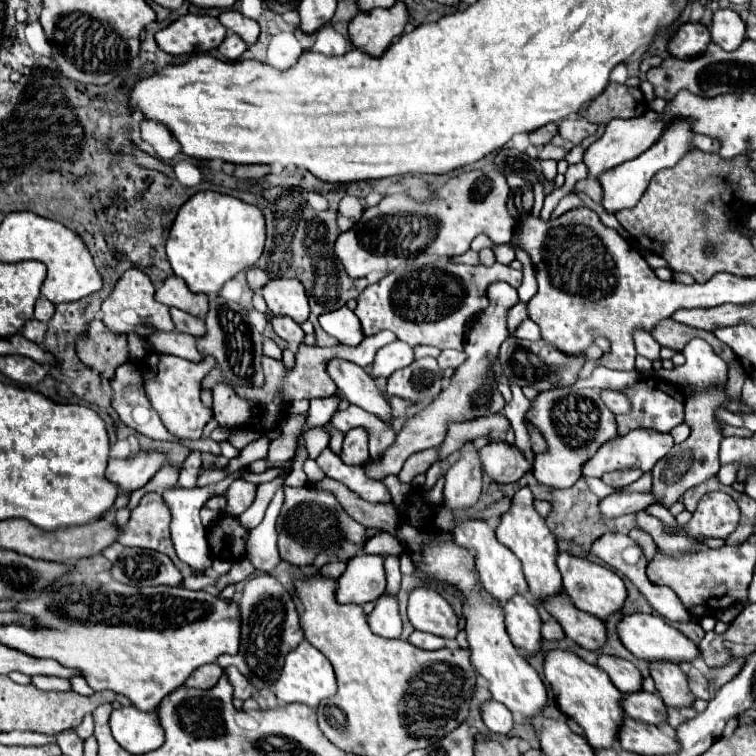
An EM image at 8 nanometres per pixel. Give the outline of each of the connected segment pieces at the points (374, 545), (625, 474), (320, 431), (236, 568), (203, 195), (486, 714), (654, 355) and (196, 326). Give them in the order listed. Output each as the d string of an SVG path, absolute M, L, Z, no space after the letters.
M379 531L375 533L371 539L367 539L365 543L365 553L373 553L373 555L399 555L399 541L385 533L385 531Z
M631 469L631 471L615 471L615 473L607 473L603 475L603 483L611 485L611 487L623 487L623 485L629 485L633 481L637 481L639 477L643 475L641 469Z
M329 425L323 427L313 427L305 433L305 443L307 443L307 451L309 457L315 459L319 455L319 451L323 451L329 445Z
M241 559L241 561L235 561L233 563L233 567L231 567L231 571L227 573L227 575L223 575L223 577L219 577L219 591L227 585L227 579L231 579L231 583L239 583L239 581L243 581L243 579L247 579L251 573L255 571L255 567L251 565L251 561L249 559Z
M199 191L177 211L167 239L167 257L173 273L183 277L193 293L217 293L239 271L257 263L265 237L265 217L259 207L217 191Z
M487 701L481 707L481 717L485 721L485 725L499 735L509 735L509 731L513 729L513 715L511 711L507 711L507 707L503 707L503 703L497 701Z
M635 331L635 347L637 353L651 359L651 361L659 361L659 349L661 345L651 337L651 333L645 331Z
M171 307L169 313L171 313L171 319L173 319L177 331L189 333L193 337L197 337L197 335L203 333L203 319L195 317L195 315L189 315L189 313L185 313L181 309L175 309L175 307Z

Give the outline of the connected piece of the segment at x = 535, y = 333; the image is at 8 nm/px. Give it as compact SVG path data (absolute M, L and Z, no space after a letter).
M527 321L527 323L521 323L521 327L519 327L519 331L515 333L515 337L519 337L519 339L527 339L527 341L539 341L541 339L541 329L539 329L539 325L535 323L535 321Z

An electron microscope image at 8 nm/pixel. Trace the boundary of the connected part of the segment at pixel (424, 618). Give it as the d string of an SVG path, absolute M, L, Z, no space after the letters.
M417 587L409 595L409 621L415 629L439 635L443 639L455 639L459 633L459 619L453 607L429 587Z

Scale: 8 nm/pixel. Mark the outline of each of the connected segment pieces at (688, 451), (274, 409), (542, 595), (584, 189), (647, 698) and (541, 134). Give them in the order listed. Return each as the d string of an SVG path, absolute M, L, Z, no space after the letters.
M721 389L719 391L693 391L693 397L689 401L685 401L685 423L691 427L691 435L683 443L675 445L667 457L659 459L651 471L651 475L653 475L651 493L657 497L659 505L671 507L675 501L679 501L679 497L689 487L695 487L695 485L707 481L709 477L713 477L719 471L717 451L719 451L719 443L721 443L723 435L719 433L719 423L713 417L713 409L717 405L721 405L721 407L725 405L727 409L737 413L737 399L729 407L729 401L727 401L725 393L721 393Z
M379 331L377 335L365 337L355 347L349 347L349 345L335 345L335 347L309 347L309 345L299 345L299 349L295 353L295 367L291 367L291 369L285 369L283 361L263 355L263 371L265 371L265 383L263 383L263 387L243 387L243 385L233 383L231 379L227 379L219 367L213 367L207 373L207 377L203 379L203 383L201 383L203 387L201 389L213 391L213 387L219 385L219 383L229 385L241 399L247 399L247 401L253 401L255 403L255 407L259 409L259 415L255 417L253 425L255 425L257 431L267 433L267 431L273 431L273 429L281 427L281 423L285 421L287 405L293 399L331 397L335 393L335 383L327 375L327 363L331 359L345 359L345 361L351 361L351 363L355 363L359 367L367 367L371 363L371 359L375 357L377 349L383 347L383 345L387 345L387 343L391 343L391 341L395 341L395 335L391 331Z
M525 485L521 487L515 495L513 495L513 503L511 509L507 513L501 515L499 525L497 525L497 539L499 543L503 543L507 549L511 549L517 559L523 563L523 573L525 579L529 583L531 589L531 599L541 615L543 621L543 629L541 635L543 639L549 641L557 641L557 639L565 639L565 631L563 627L557 623L557 619L553 615L547 613L545 609L545 601L553 595L561 595L563 593L563 583L561 583L561 573L557 569L557 555L559 555L559 547L555 543L555 537L551 535L551 531L545 525L545 519L533 509L533 493L531 489Z
M587 177L587 179L581 179L581 181L577 181L575 183L575 189L573 189L575 193L585 193L589 199L593 199L595 203L601 203L603 201L603 189L601 189L601 183L597 181L597 179L591 179L591 177Z
M639 691L623 697L623 711L627 717L635 721L643 721L649 725L657 725L667 721L667 707L655 693Z
M547 123L545 127L539 127L539 129L531 131L531 133L529 133L529 139L531 139L531 143L533 143L533 145L541 147L541 145L549 143L549 141L551 141L551 137L553 137L555 133L557 133L557 123Z

